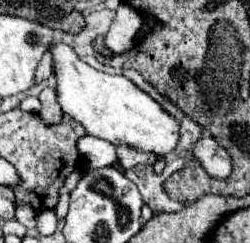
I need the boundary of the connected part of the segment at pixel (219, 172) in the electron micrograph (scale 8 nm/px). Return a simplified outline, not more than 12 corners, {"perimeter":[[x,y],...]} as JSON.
{"perimeter":[[207,133],[195,157],[215,179],[233,171],[231,155]]}

